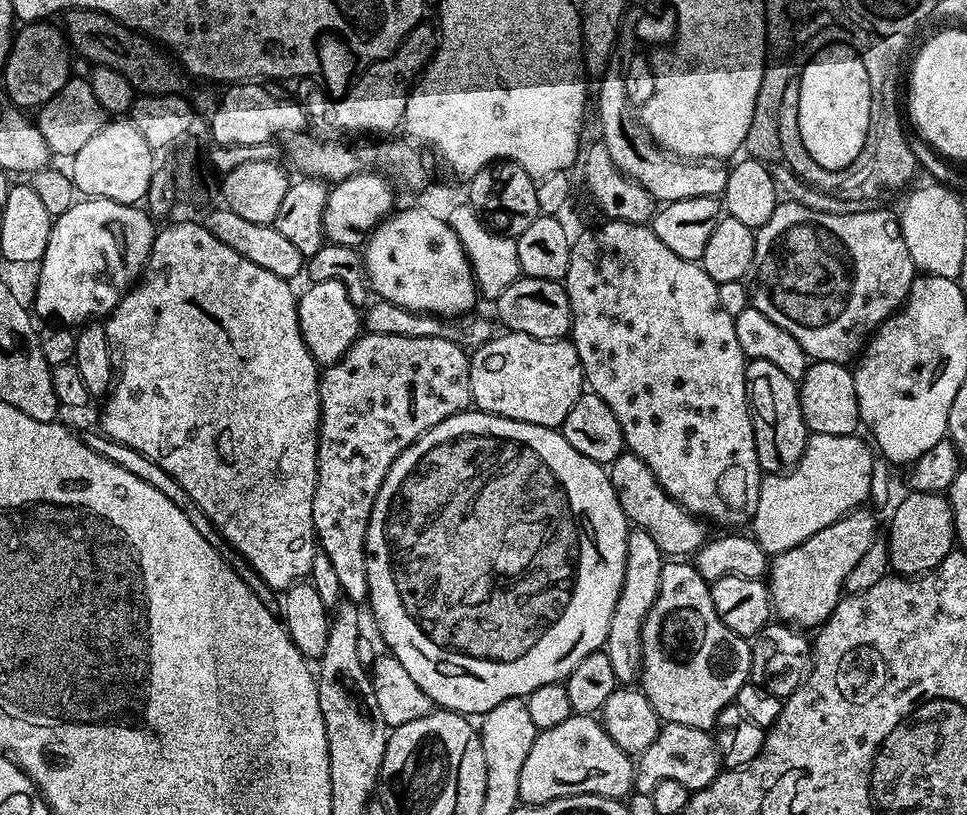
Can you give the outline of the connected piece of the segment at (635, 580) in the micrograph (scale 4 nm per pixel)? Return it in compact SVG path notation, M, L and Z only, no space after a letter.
M647 534L629 535L628 561L624 571L624 588L620 591L620 597L614 606L614 614L610 618L608 643L606 645L610 666L614 666L614 674L617 681L635 681L642 671L640 635L642 634L642 626L644 625L646 614L656 600L656 591L660 586L661 567L662 553L659 546Z

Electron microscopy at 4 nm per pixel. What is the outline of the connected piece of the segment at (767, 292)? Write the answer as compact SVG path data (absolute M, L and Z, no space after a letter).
M777 204L774 214L770 214L770 222L756 232L750 304L762 310L770 322L794 334L798 346L802 346L813 361L848 364L851 356L861 355L872 333L908 299L908 291L917 275L918 269L910 258L910 250L906 250L899 217L894 212L876 208L873 212L824 214L798 204Z

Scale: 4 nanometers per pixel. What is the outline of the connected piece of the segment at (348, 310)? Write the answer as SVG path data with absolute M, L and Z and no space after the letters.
M312 282L309 288L299 293L296 309L298 326L306 350L315 358L317 365L327 366L338 362L350 350L350 346L362 334L362 312L354 302L342 282Z

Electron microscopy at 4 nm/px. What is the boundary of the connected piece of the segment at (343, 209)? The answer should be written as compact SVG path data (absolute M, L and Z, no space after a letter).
M365 170L354 176L348 176L345 180L335 181L329 187L326 210L322 214L325 241L330 244L350 246L351 248L363 245L372 230L379 226L387 216L391 216L394 211L392 203L395 202L396 196L392 193L392 184L393 181L389 177L376 170Z

